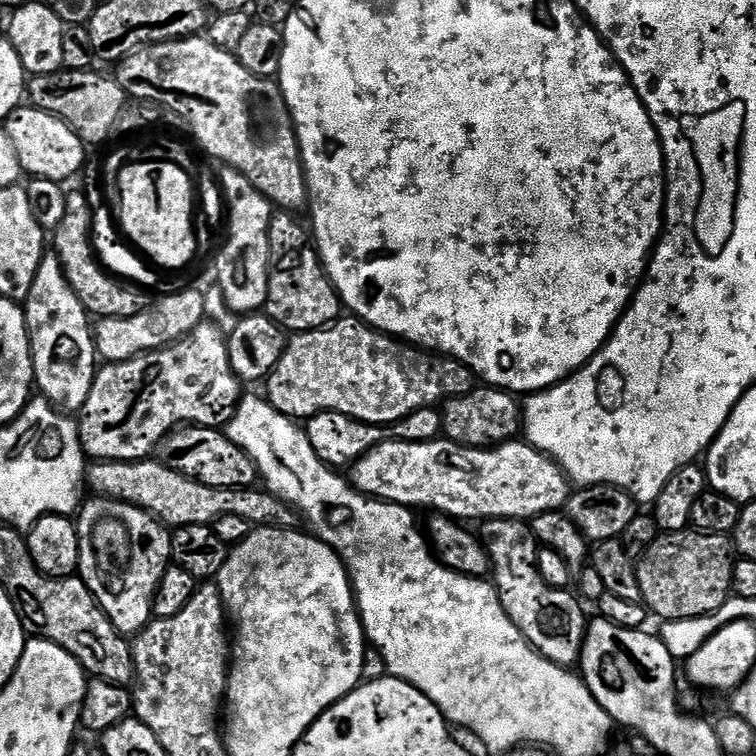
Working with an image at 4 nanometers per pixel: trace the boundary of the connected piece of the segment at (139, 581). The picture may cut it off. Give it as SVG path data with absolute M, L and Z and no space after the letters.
M107 498L85 499L75 517L78 538L80 539L79 577L94 594L110 622L125 638L135 637L146 625L152 623L152 607L156 601L156 591L172 563L172 532L146 510L121 500Z

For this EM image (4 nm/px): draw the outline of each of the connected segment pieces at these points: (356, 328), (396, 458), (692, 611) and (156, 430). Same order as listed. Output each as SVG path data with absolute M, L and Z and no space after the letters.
M341 318L327 328L313 332L298 332L289 339L278 366L268 375L266 398L282 414L297 422L319 412L346 414L363 424L391 426L423 408L436 408L456 396L470 394L477 387L478 377L466 365L448 356L425 352L407 342L401 342L385 332L377 332L363 320Z
M447 438L426 442L387 440L361 456L351 465L350 483L363 496L375 496L389 504L406 504L413 510L432 508L433 513L451 516L461 522L477 520L523 520L531 522L538 514L561 511L570 495L570 481L551 456L539 452L534 445L517 438L494 448L467 448Z
M685 530L657 535L657 540L644 552L644 557L635 561L638 574L640 598L645 608L653 617L660 616L661 621L698 618L717 612L733 595L732 579L737 557L734 555L734 544L728 536L719 536L709 532Z
M211 322L199 324L190 335L183 336L178 343L160 348L157 352L143 352L133 360L117 364L105 363L97 371L90 394L78 413L80 441L85 457L96 462L146 460L159 449L171 432L189 422L201 428L227 425L242 399L240 388L242 389L242 382L230 366L225 333L220 333Z

